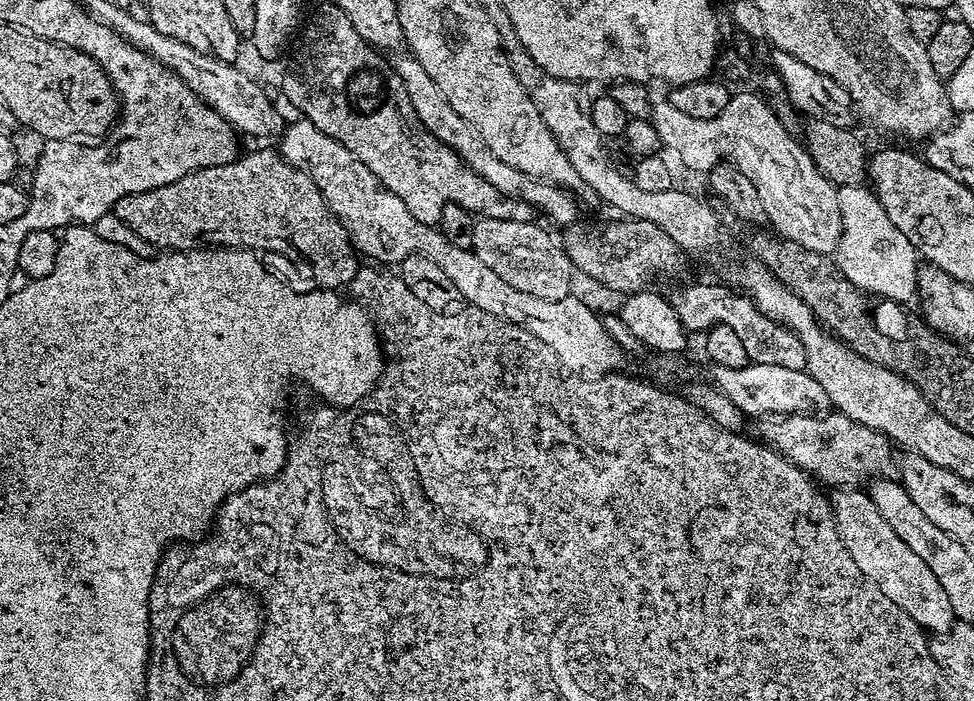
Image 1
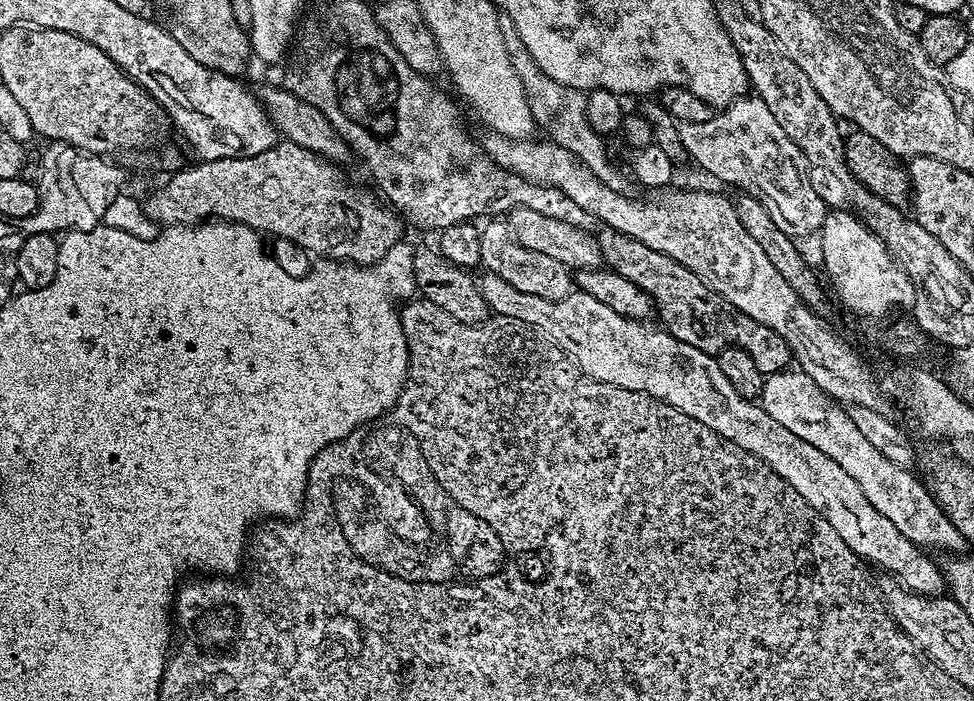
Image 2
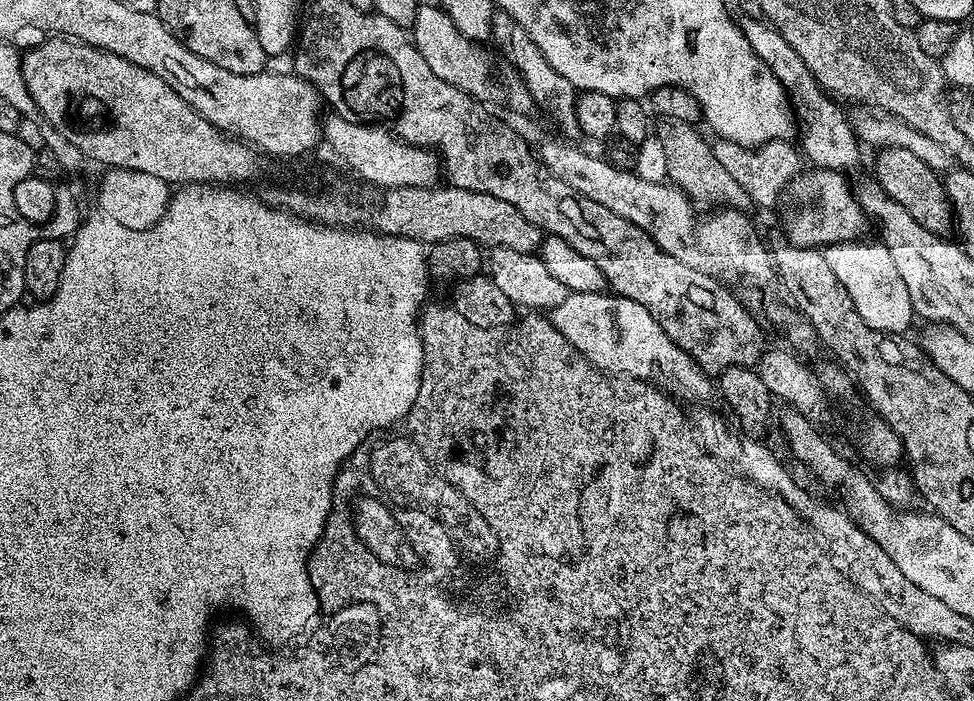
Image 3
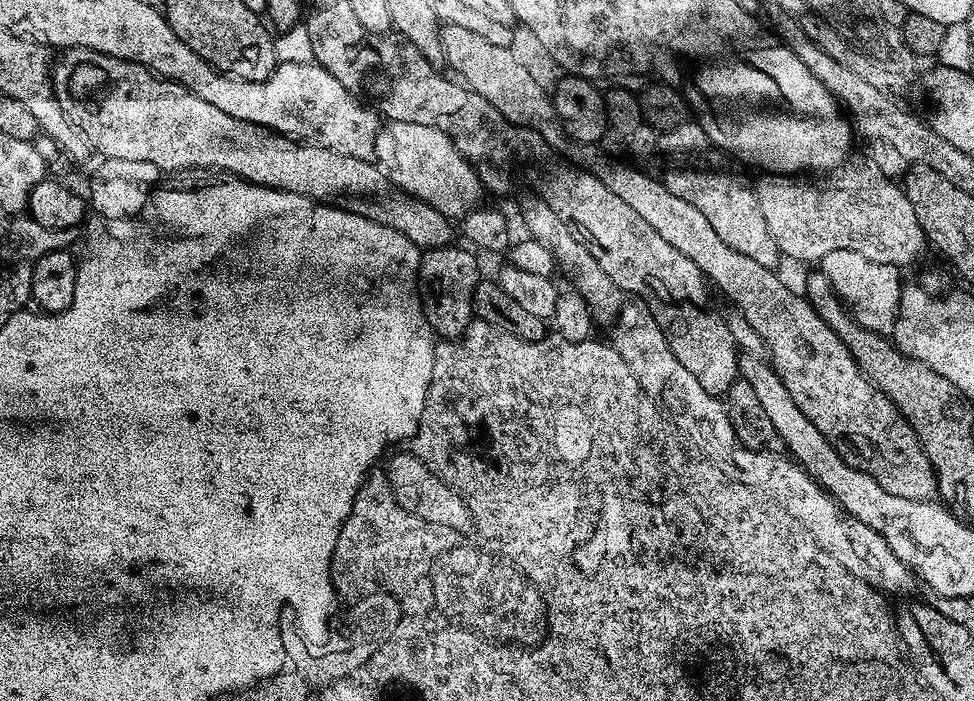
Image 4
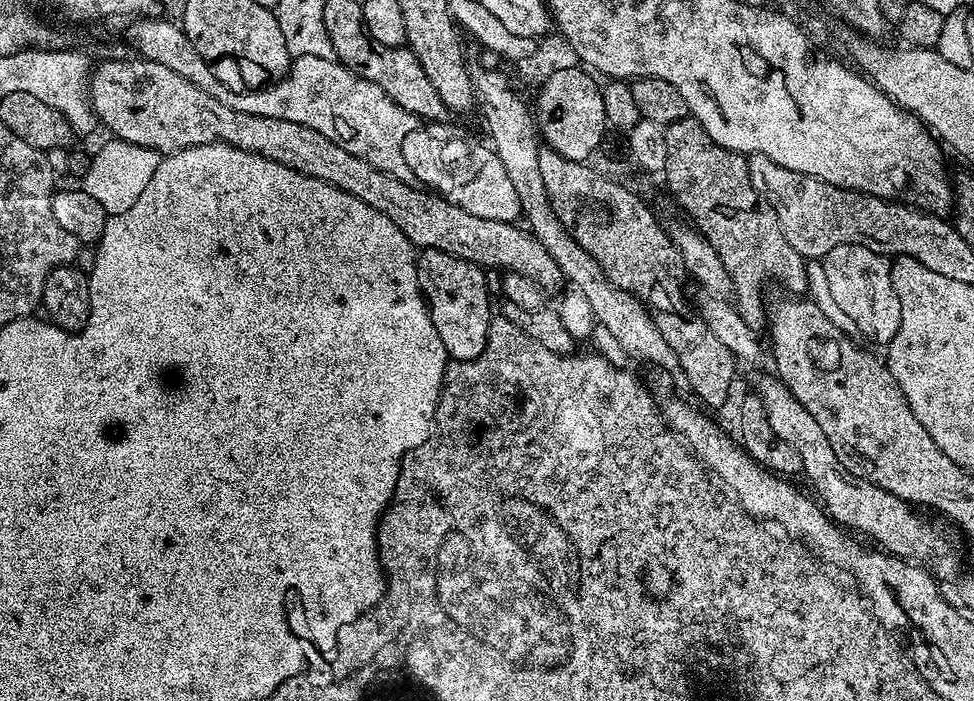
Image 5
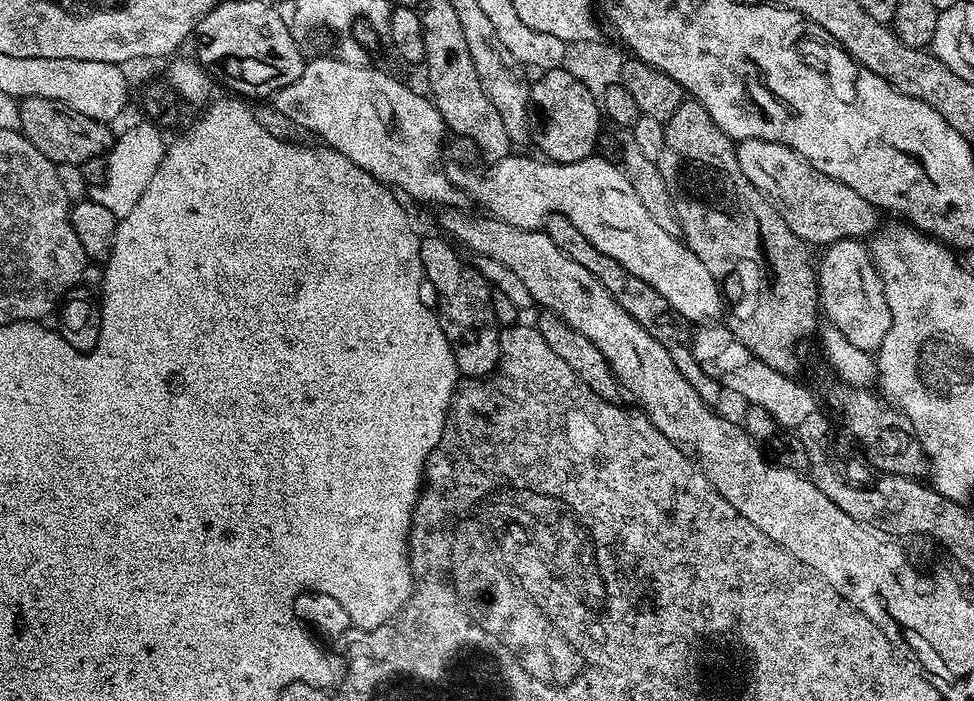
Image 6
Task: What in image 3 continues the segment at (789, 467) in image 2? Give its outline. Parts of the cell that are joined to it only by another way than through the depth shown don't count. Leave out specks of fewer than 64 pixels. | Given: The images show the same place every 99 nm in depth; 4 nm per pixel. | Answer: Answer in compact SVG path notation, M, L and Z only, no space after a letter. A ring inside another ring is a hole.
M607 291L569 292L557 308L551 309L550 319L558 334L601 372L661 385L673 384L682 395L693 396L696 400L708 400L712 388L714 392L713 377L664 333L646 306L638 306L638 302L630 298Z

